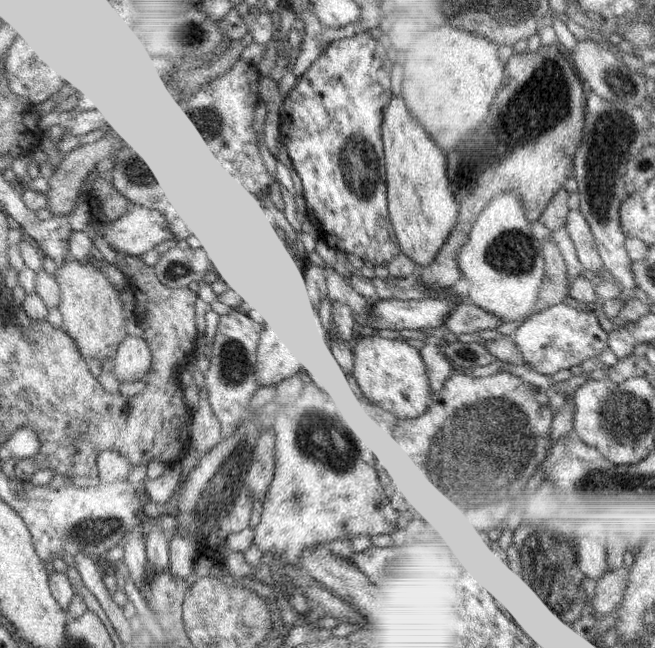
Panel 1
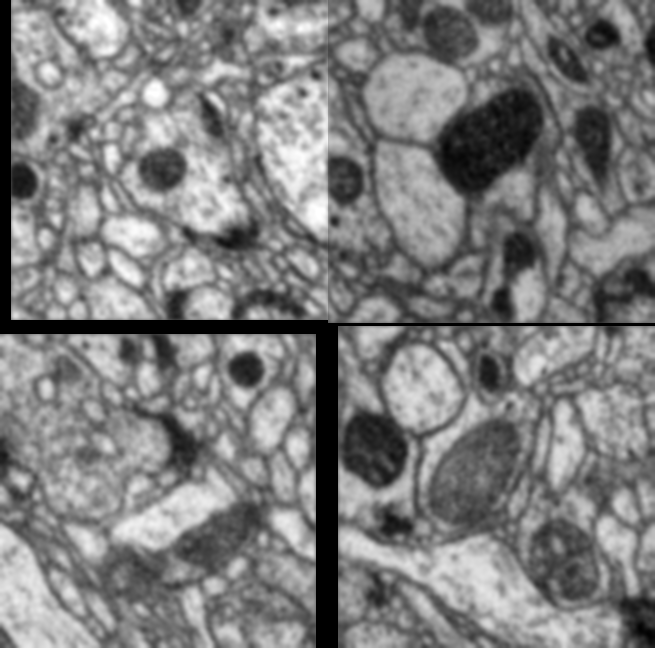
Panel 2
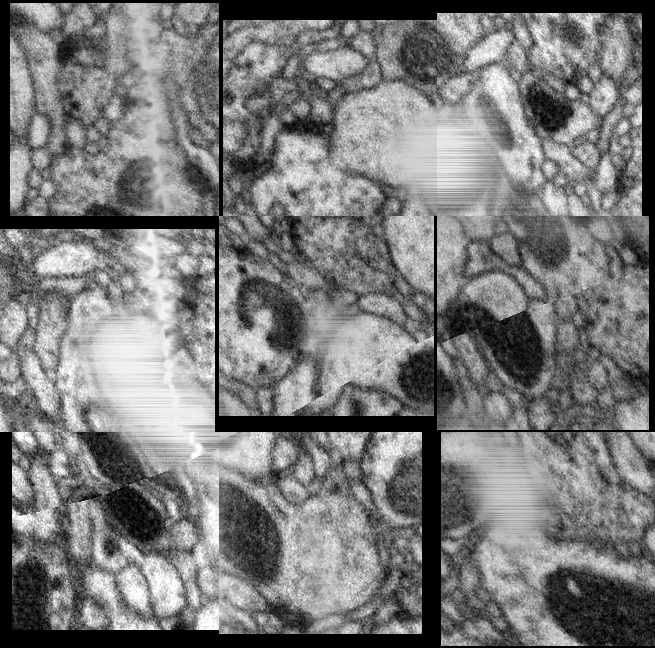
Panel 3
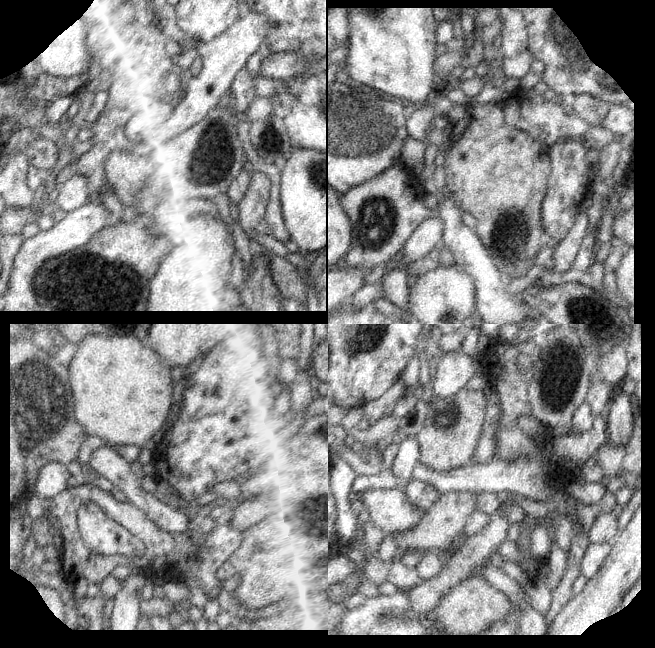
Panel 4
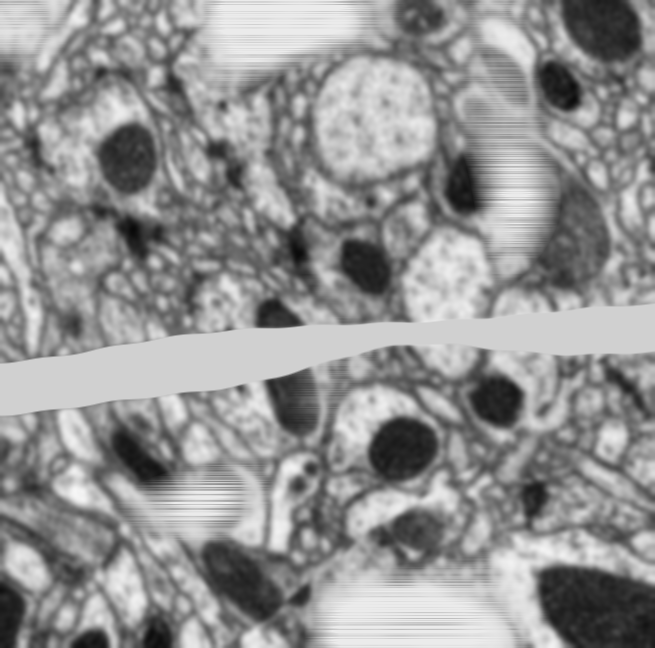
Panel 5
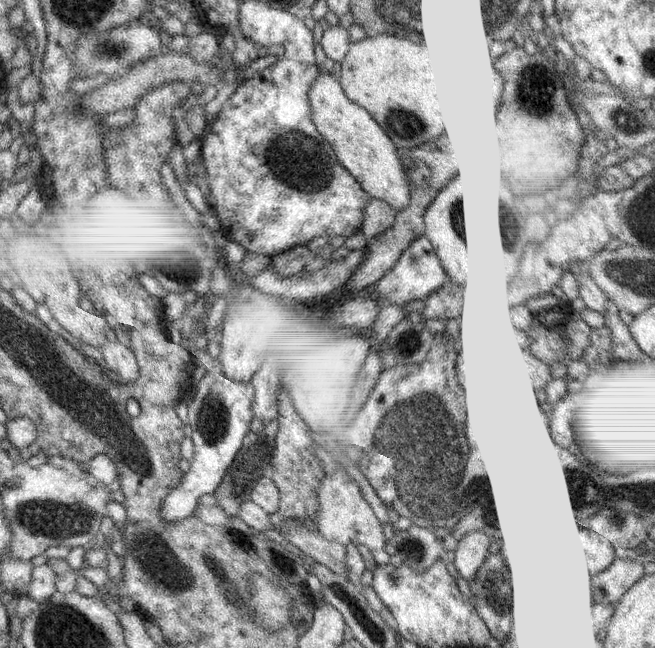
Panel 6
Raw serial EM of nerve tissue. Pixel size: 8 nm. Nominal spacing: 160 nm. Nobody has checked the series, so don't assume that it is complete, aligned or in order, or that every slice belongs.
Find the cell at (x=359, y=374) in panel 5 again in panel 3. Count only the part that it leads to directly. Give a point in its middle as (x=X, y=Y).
(x=384, y=306)

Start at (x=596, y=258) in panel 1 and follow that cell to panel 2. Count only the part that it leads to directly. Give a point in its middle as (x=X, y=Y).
(x=587, y=213)

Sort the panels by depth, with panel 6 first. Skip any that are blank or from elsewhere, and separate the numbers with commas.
6, 1, 2, 4, 3, 5

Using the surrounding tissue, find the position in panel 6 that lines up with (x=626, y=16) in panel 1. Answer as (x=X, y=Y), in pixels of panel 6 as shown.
(x=610, y=43)

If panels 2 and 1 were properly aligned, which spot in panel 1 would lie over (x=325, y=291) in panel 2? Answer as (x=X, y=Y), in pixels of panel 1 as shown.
(x=326, y=279)

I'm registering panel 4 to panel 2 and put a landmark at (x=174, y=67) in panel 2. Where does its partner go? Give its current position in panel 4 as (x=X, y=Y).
(x=215, y=579)

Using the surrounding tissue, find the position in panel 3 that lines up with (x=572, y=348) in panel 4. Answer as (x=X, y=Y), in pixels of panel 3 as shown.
(x=112, y=477)

